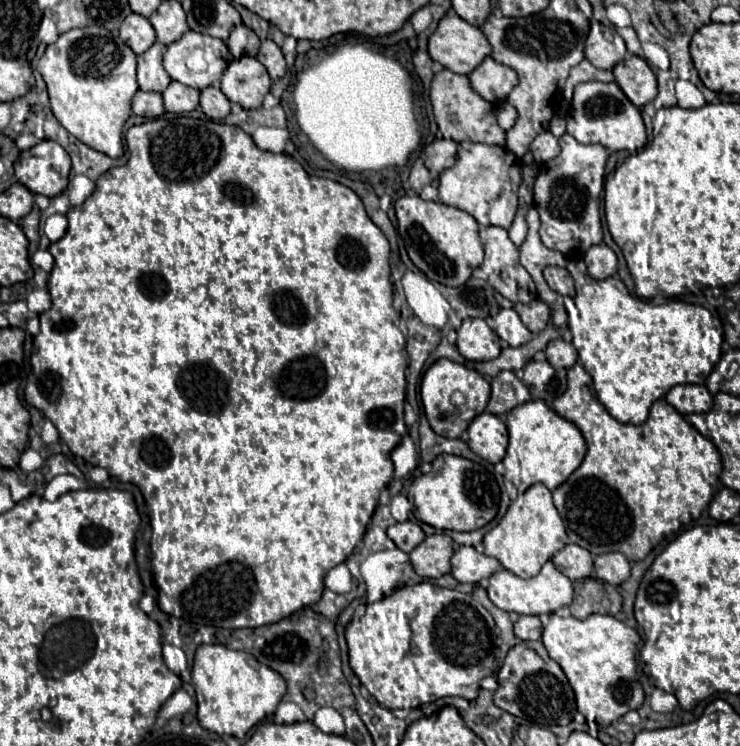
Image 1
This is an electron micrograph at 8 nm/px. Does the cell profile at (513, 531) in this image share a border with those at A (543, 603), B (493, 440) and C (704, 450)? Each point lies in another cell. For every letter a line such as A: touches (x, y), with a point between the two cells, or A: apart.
A: touches (523, 577)
B: apart
C: touches (560, 516)

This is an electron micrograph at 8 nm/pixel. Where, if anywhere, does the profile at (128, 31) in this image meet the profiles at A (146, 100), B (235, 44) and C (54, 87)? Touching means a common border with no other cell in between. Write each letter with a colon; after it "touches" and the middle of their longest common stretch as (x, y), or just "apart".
A: apart
B: apart
C: touches (126, 44)

